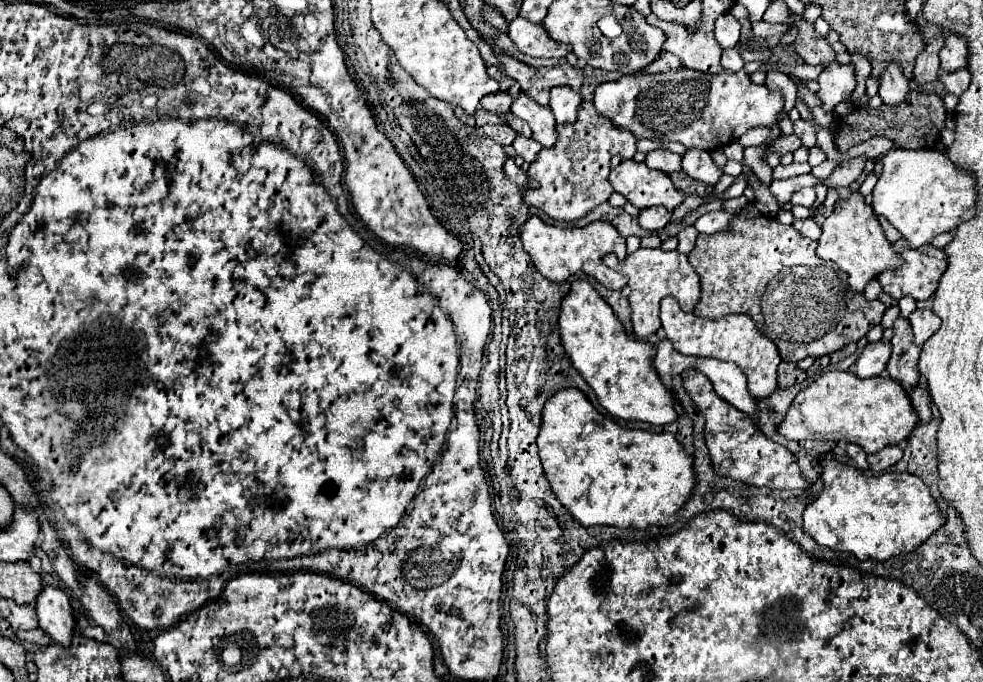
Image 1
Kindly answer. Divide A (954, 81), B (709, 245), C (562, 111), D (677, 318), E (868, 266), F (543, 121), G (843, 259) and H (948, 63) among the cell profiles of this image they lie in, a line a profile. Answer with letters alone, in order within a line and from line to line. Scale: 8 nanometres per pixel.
A
B
C
D
E G
F
H

